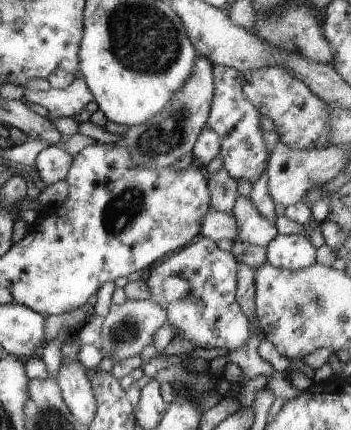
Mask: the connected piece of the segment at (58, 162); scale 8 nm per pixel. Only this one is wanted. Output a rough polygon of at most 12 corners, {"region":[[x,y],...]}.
{"region":[[46,147],[35,160],[46,187],[64,180],[73,156]]}

